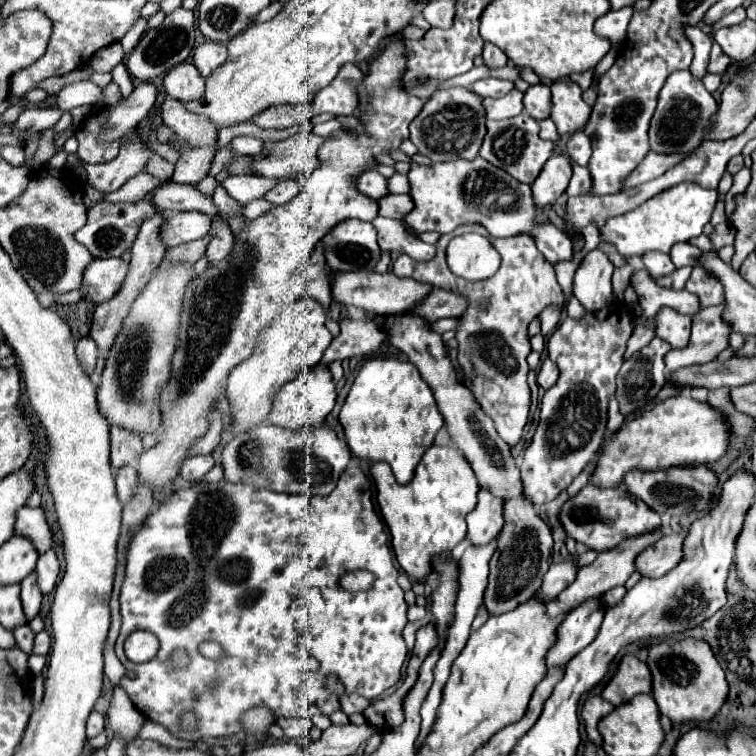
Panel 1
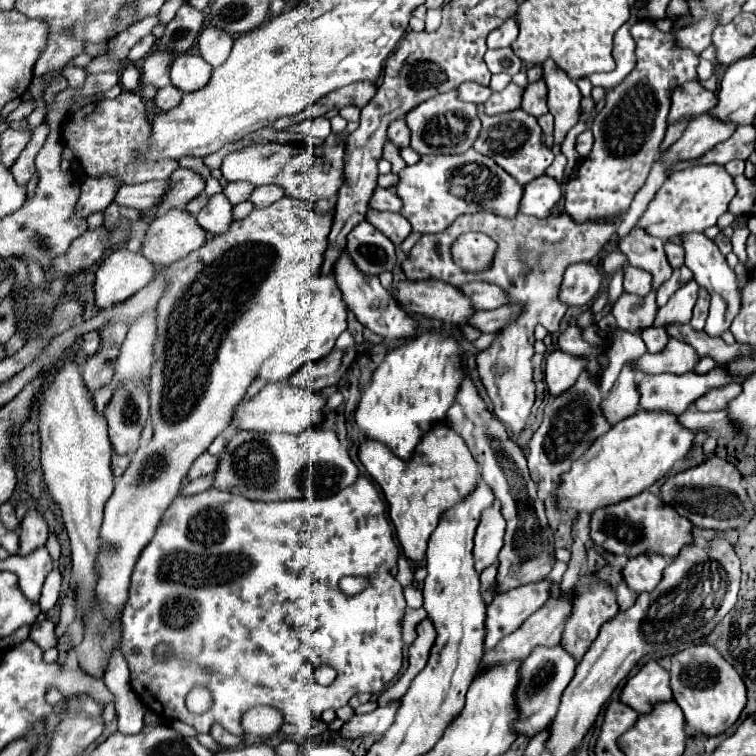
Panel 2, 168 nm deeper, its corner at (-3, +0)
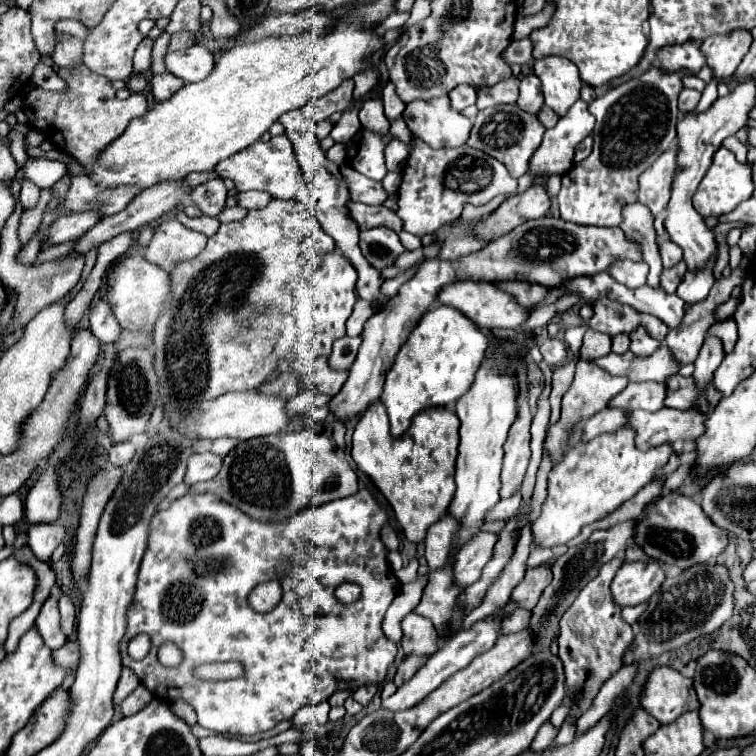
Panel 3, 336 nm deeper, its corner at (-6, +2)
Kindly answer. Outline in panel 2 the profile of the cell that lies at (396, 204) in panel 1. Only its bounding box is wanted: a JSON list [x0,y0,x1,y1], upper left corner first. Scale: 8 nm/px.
[368,187,400,211]

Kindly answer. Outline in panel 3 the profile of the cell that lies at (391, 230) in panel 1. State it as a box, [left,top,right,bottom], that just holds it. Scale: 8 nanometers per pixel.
[347,201,403,233]

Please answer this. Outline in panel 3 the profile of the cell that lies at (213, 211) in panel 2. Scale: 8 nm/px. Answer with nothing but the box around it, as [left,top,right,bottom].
[189,177,227,217]

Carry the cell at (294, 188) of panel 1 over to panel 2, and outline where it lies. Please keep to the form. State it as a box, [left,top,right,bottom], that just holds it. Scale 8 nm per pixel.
[250,187,284,209]

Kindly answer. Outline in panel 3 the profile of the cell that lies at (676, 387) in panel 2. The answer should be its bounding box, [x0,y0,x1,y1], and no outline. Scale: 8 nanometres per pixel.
[609,383,667,411]

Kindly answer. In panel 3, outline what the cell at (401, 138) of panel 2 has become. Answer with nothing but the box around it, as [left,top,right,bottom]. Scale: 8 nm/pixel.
[383,81,405,121]

